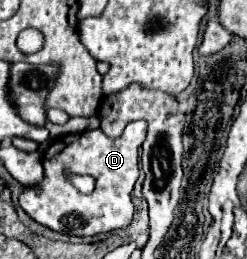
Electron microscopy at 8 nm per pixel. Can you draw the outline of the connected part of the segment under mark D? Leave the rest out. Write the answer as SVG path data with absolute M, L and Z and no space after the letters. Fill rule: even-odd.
M130 122L124 134L116 140L104 136L100 130L88 130L60 140L60 152L52 152L52 146L44 152L44 180L40 182L40 192L24 188L20 196L20 206L24 212L42 226L70 236L94 236L100 232L110 232L126 228L132 222L132 190L140 176L140 144L146 138L144 122ZM142 124L142 126L140 126ZM62 172L90 174L96 178L96 188L92 194L80 194L74 186L66 182Z

